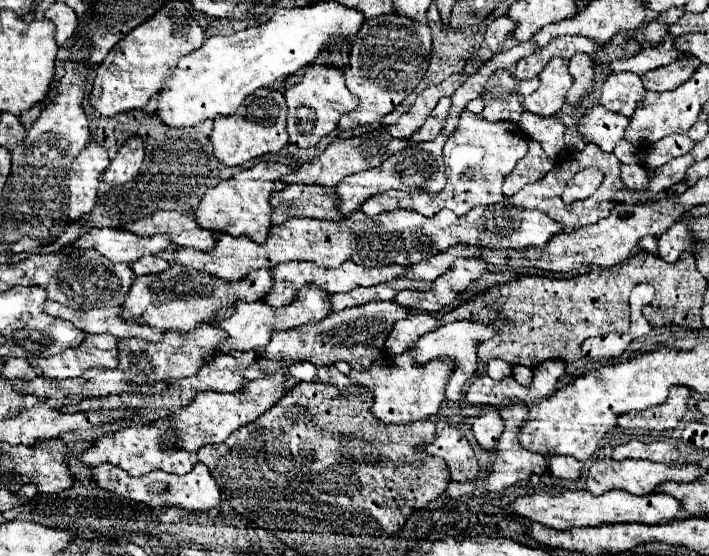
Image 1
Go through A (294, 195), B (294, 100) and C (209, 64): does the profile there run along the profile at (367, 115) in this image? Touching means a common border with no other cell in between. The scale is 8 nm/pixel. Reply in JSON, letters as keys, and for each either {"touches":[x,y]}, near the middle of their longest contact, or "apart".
{"A":"apart","B":{"touches":[350,92]},"C":{"touches":[359,29]}}

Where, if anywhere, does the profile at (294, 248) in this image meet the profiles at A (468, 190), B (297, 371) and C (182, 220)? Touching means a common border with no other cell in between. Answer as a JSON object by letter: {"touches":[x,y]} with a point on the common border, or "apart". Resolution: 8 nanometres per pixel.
{"A":{"touches":[433,214]},"B":"apart","C":{"touches":[196,248]}}

